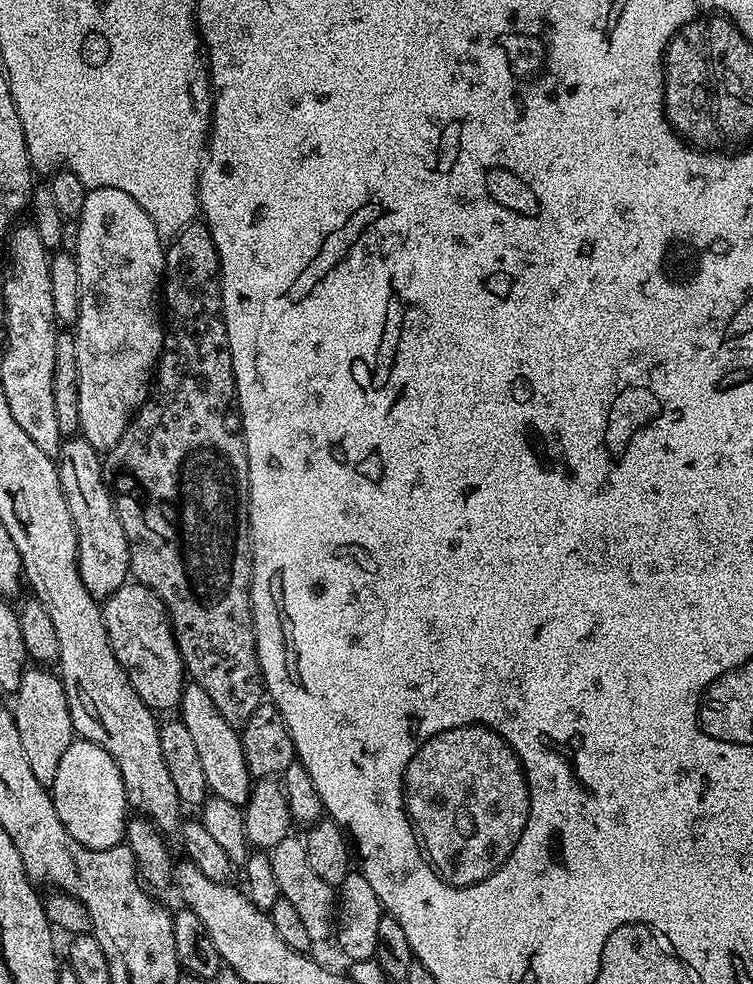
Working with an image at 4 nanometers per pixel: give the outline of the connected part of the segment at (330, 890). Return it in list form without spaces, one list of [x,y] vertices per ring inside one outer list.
[[[289,834],[278,842],[268,852],[270,866],[273,867],[274,878],[277,879],[278,890],[281,897],[294,906],[302,926],[306,926],[313,942],[320,942],[333,935],[334,913],[338,908],[338,896],[333,885],[322,882],[318,874],[314,874],[314,869],[310,867],[310,858],[306,858],[306,846],[303,839],[296,834]]]

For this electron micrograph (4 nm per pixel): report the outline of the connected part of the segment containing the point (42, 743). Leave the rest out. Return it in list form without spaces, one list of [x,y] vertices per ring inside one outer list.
[[[28,666],[25,667],[22,682],[14,693],[14,700],[18,738],[22,738],[26,763],[40,784],[51,786],[58,774],[58,762],[62,762],[62,754],[66,754],[74,739],[72,715],[68,709],[64,684],[55,671],[44,666]]]

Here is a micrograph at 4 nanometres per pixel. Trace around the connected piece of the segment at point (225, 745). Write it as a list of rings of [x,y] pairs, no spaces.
[[[188,682],[185,683],[184,693],[178,705],[178,719],[186,726],[198,750],[198,759],[202,761],[202,771],[206,774],[209,793],[218,798],[226,798],[226,802],[238,805],[248,803],[250,791],[250,773],[248,763],[242,754],[240,732],[231,728],[218,714],[218,706],[210,699],[210,694],[202,690],[202,686]]]

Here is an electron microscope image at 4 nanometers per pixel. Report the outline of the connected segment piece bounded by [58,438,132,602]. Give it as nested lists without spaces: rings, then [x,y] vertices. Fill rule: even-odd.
[[[68,438],[61,443],[58,467],[60,485],[66,506],[70,506],[70,518],[76,531],[78,574],[93,598],[103,602],[113,596],[123,584],[129,583],[132,551],[128,549],[126,530],[122,530],[122,522],[116,513],[113,493],[109,485],[108,488],[104,485],[102,456],[83,438]]]

